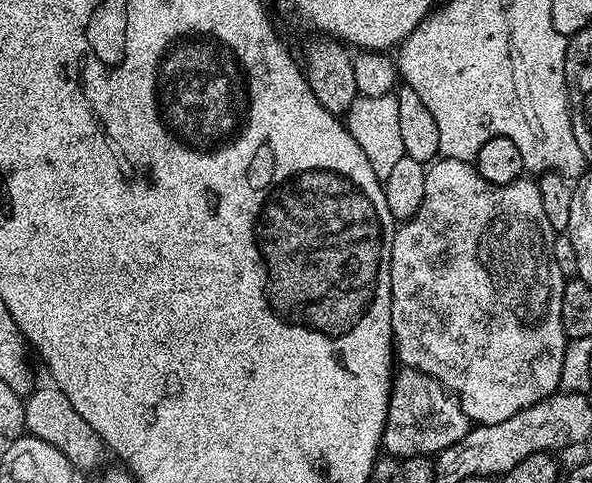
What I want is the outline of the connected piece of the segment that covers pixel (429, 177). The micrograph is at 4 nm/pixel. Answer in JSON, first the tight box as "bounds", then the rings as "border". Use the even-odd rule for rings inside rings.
{"bounds":[390,158,566,424],"border":[[[437,158],[425,170],[425,195],[428,197],[428,203],[422,201],[421,207],[411,219],[403,220],[397,226],[394,245],[392,246],[392,260],[390,261],[390,277],[392,278],[392,342],[394,344],[394,355],[397,360],[400,359],[404,367],[413,367],[422,372],[431,372],[437,379],[444,384],[449,392],[459,400],[460,407],[463,409],[466,417],[473,424],[497,423],[506,421],[506,417],[514,417],[514,413],[524,411],[531,407],[533,403],[548,398],[560,387],[560,374],[562,373],[562,361],[566,336],[562,327],[562,295],[563,287],[566,282],[566,276],[552,256],[550,242],[555,239],[556,232],[549,218],[545,216],[543,204],[536,207],[537,188],[532,191],[532,207],[520,215],[520,219],[528,219],[528,223],[516,223],[516,227],[522,227],[522,243],[538,243],[538,251],[508,251],[508,255],[492,255],[492,251],[448,251],[448,239],[444,239],[444,231],[452,231],[448,223],[448,215],[452,215],[452,199],[476,199],[476,195],[456,195],[456,191],[476,191],[476,169],[471,162],[462,159]],[[428,211],[436,211],[440,219],[432,219],[432,227],[428,227]],[[448,287],[456,291],[456,295],[448,295]]]}

